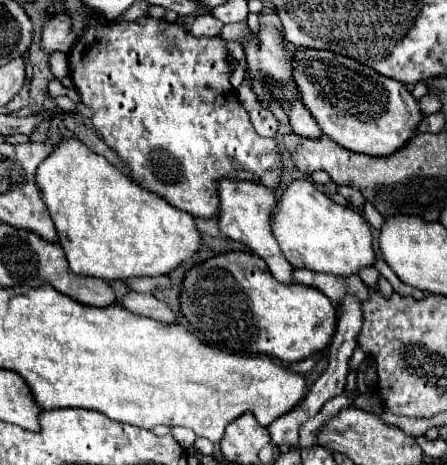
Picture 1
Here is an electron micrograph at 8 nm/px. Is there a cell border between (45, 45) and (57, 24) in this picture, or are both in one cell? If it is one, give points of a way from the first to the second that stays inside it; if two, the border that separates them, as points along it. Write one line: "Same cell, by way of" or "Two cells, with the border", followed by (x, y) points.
Same cell, by way of (50, 32)

